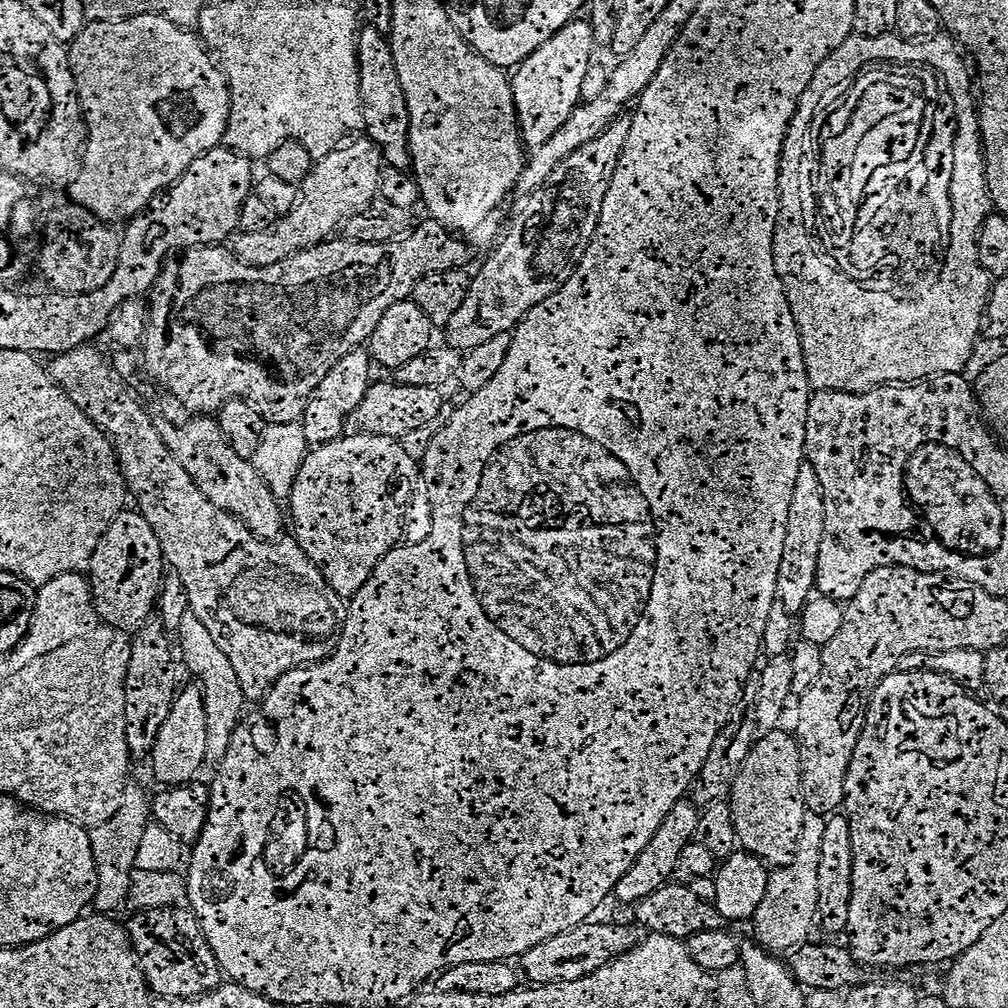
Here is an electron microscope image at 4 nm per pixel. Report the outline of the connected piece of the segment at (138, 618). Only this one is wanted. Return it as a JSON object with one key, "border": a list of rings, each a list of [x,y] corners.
{"border":[[[125,510],[109,523],[98,546],[92,551],[92,563],[88,565],[86,572],[90,577],[92,599],[96,602],[97,614],[120,632],[135,634],[153,619],[159,605],[164,588],[164,572],[166,573],[164,547],[154,534],[150,522],[146,522],[146,518],[141,516],[139,511]]]}

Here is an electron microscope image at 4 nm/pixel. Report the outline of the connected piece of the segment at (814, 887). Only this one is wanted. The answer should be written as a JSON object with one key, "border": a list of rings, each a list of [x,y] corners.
{"border":[[[805,811],[800,857],[790,865],[777,867],[768,878],[766,908],[760,908],[752,919],[755,941],[773,954],[782,954],[819,943],[824,936],[821,926],[820,853],[824,849],[827,819]]]}

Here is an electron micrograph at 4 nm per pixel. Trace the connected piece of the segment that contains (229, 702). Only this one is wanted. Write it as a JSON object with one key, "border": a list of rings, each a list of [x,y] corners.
{"border":[[[187,618],[182,622],[177,632],[180,660],[192,675],[199,678],[198,681],[206,693],[208,705],[208,754],[205,765],[213,768],[216,774],[223,773],[226,758],[231,755],[234,743],[232,740],[245,720],[251,703],[245,698],[245,691],[238,682],[238,674],[230,663],[230,658],[222,654],[222,648],[215,642],[210,630],[198,622],[195,618]]]}

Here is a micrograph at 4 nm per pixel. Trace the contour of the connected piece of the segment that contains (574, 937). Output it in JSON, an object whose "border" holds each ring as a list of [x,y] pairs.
{"border":[[[589,922],[564,932],[561,936],[550,938],[538,946],[534,946],[526,955],[519,957],[518,964],[522,969],[525,981],[534,978],[534,986],[549,984],[573,984],[592,976],[600,968],[636,951],[642,943],[639,927],[631,928],[628,924],[596,924]]]}

